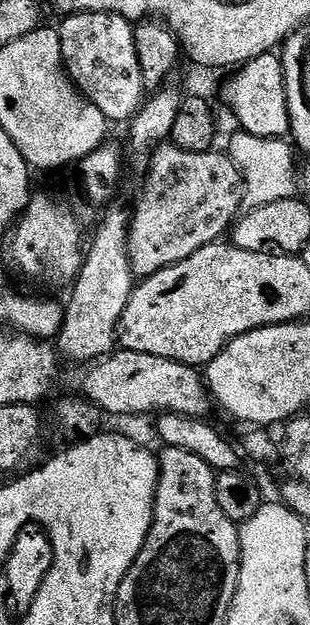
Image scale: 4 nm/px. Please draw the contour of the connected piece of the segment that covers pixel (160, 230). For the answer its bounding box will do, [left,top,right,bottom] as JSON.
[127,142,244,277]

